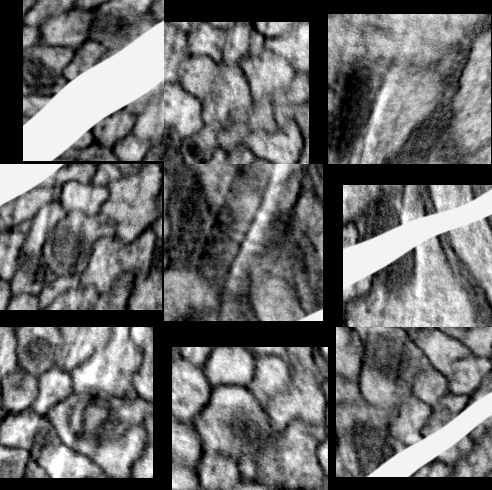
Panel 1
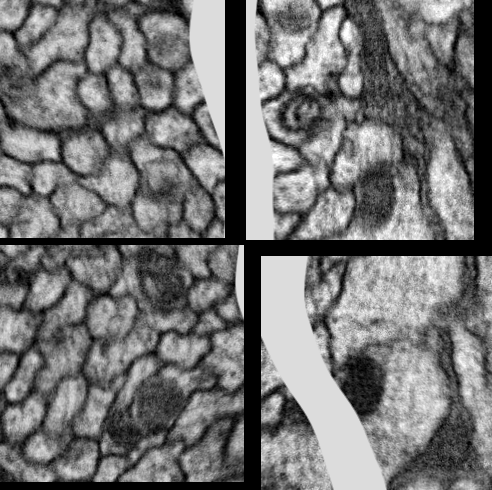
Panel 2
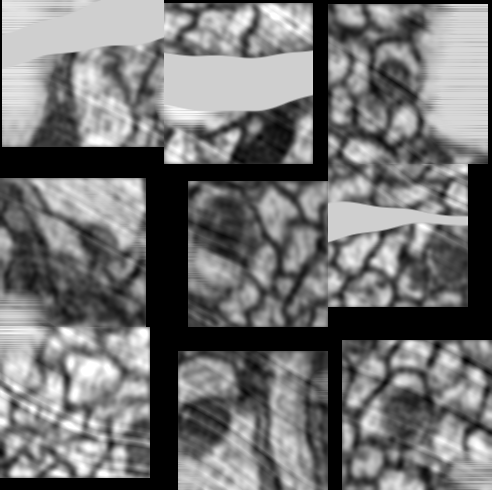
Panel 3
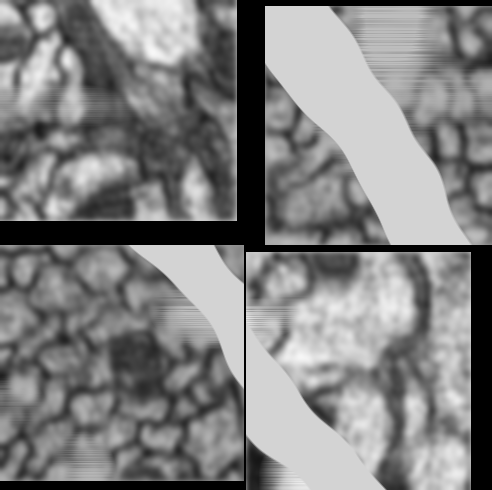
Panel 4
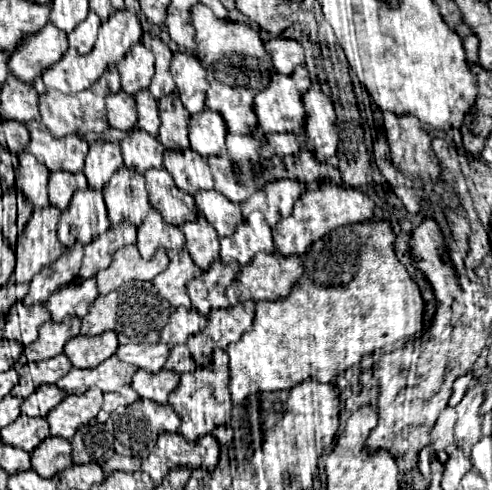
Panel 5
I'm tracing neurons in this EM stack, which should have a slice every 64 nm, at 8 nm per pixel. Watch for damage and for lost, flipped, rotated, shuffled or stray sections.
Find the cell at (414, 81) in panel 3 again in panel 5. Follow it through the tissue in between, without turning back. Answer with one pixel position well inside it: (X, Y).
(188, 73)

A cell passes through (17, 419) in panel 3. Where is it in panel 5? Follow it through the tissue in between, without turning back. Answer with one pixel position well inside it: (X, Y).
(38, 246)

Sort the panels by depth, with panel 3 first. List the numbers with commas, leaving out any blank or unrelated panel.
3, 1, 2, 4, 5

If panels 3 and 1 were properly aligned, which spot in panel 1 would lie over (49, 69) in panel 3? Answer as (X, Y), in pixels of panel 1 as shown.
(442, 74)

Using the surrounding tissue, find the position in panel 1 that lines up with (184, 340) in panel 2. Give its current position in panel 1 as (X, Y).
(85, 187)

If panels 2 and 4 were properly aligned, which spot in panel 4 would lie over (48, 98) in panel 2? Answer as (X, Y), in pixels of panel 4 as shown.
(323, 194)

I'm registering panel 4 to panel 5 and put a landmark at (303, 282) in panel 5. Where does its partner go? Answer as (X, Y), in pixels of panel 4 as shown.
(313, 270)

